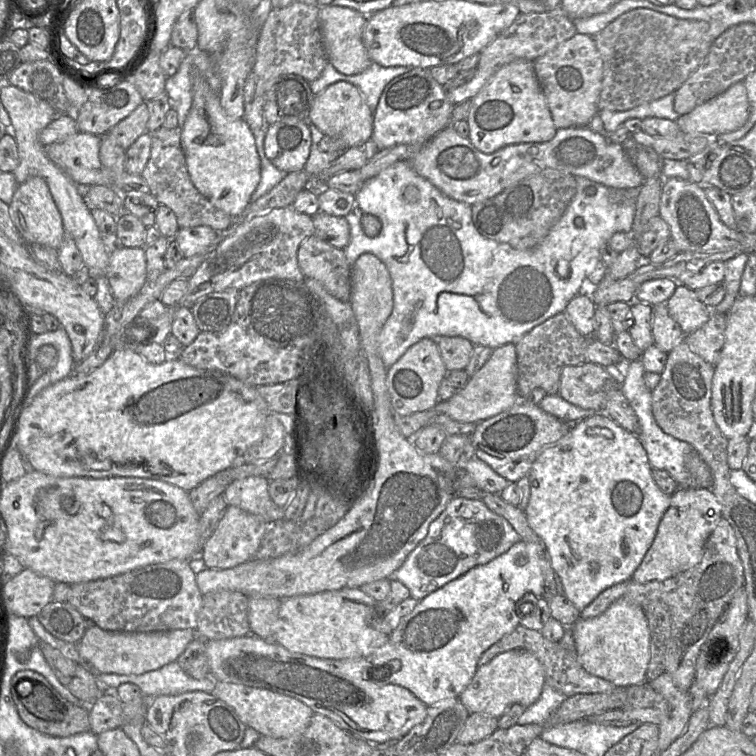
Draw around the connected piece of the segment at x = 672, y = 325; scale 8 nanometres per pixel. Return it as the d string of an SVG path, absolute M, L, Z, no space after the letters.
M666 304L653 306L652 334L654 344L667 354L686 336L669 314Z

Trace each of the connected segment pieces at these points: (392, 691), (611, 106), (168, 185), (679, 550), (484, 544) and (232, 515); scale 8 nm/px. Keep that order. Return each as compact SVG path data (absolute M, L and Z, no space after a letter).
M253 634L222 640L205 640L205 651L210 667L210 676L215 681L242 684L248 687L271 690L298 699L311 710L326 716L353 737L372 744L400 740L414 726L424 721L428 706L408 689L391 683L371 679L378 676L371 672L375 667L366 658L323 659L295 653L273 641L266 641Z
M647 8L633 9L609 23L593 36L603 60L599 111L626 111L676 92L708 55L713 44L709 29L706 21L679 19Z
M162 126L151 132L150 157L141 174L150 188L149 193L156 198L159 204L166 205L173 210L180 228L209 226L217 232L228 230L234 218L214 207L194 186L188 173L180 137L180 127L167 129Z
M678 487L671 495L655 537L631 580L637 583L665 580L694 567L721 516L721 505L710 488Z
M455 496L444 511L430 523L426 537L388 579L403 583L411 598L420 601L471 568L486 564L505 553L519 540L521 537L511 524L491 511L481 500Z
M227 506L215 531L202 547L202 557L207 568L229 569L250 561L259 549L269 523L236 506Z

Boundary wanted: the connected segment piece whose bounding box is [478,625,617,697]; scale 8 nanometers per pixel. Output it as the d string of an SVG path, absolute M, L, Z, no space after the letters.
M519 625L513 632L485 650L478 660L478 666L490 662L496 655L513 649L523 649L532 653L542 664L545 683L569 697L576 694L611 693L617 687L611 682L588 673L580 664L576 651L561 647L559 642L546 639L540 631Z

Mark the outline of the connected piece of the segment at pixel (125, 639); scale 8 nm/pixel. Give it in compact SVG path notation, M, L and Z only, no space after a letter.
M93 625L86 629L77 647L80 658L93 672L141 675L176 661L196 637L196 631L192 629L121 632L105 631Z

